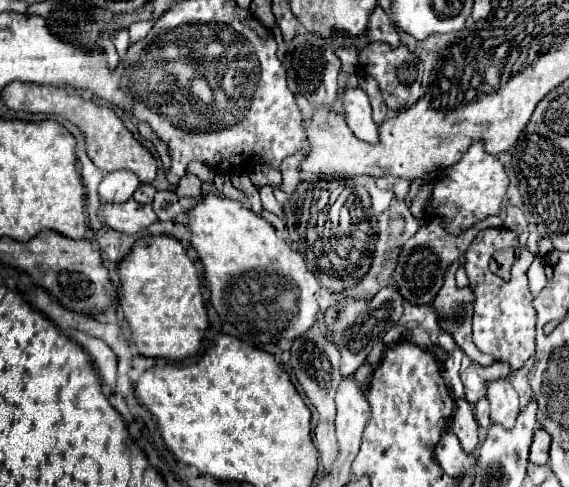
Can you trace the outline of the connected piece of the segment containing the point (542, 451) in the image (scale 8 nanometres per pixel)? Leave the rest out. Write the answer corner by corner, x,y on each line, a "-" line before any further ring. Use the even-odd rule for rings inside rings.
537,427
531,453
529,453
529,461
535,465
545,465
549,461
549,447
551,447
551,435
543,427

